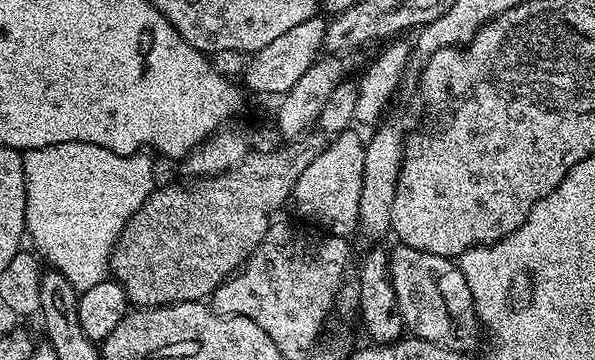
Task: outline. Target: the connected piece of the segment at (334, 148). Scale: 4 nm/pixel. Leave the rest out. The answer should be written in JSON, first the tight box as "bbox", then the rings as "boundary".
{"bbox":[292,130,366,237],"boundary":[[[343,130],[336,138],[333,137],[321,152],[317,156],[311,158],[309,166],[305,167],[305,170],[298,176],[297,183],[294,184],[294,191],[292,193],[292,206],[295,205],[296,211],[305,219],[325,228],[325,230],[330,236],[334,237],[346,237],[352,236],[352,232],[356,232],[359,226],[359,215],[360,215],[360,195],[361,195],[361,183],[364,181],[364,163],[365,155],[364,151],[366,149],[366,144],[364,138],[361,139],[360,135],[351,130]]]}

